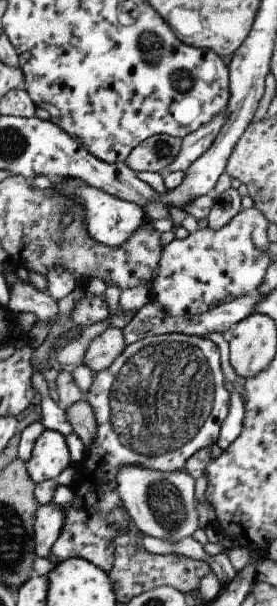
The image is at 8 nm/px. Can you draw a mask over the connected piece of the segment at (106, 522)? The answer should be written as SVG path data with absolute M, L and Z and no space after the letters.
M181 333L146 336L144 339L127 345L111 367L95 372L93 383L84 395L84 400L93 407L97 419L97 437L93 449L86 449L78 463L73 483L68 487L75 493L73 501L61 506L68 517L63 531L47 559L51 563L63 563L67 559L82 558L101 571L109 574L114 565L116 545L113 539L125 533L129 525L128 512L123 507L119 493L115 489L115 475L125 465L139 465L155 471L185 471L185 463L199 449L217 443L221 425L230 410L230 394L225 389L224 374L221 368L220 352L210 339Z

